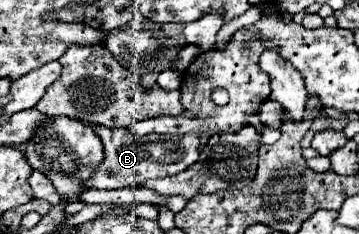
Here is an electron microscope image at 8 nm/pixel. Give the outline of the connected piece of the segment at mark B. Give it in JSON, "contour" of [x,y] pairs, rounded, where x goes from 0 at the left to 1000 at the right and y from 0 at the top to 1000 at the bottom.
{"contour":[[[262,538],[262,564],[267,564],[267,581],[279,581],[279,598],[290,615],[295,675],[279,701],[273,744],[262,744],[262,761],[240,778],[240,795],[256,795],[256,803],[312,812],[312,803],[351,803],[368,786],[396,786],[418,761],[462,761],[462,752],[496,744],[501,726],[518,726],[535,692],[552,684],[557,573],[379,581],[357,547],[301,556],[301,538]]]}

